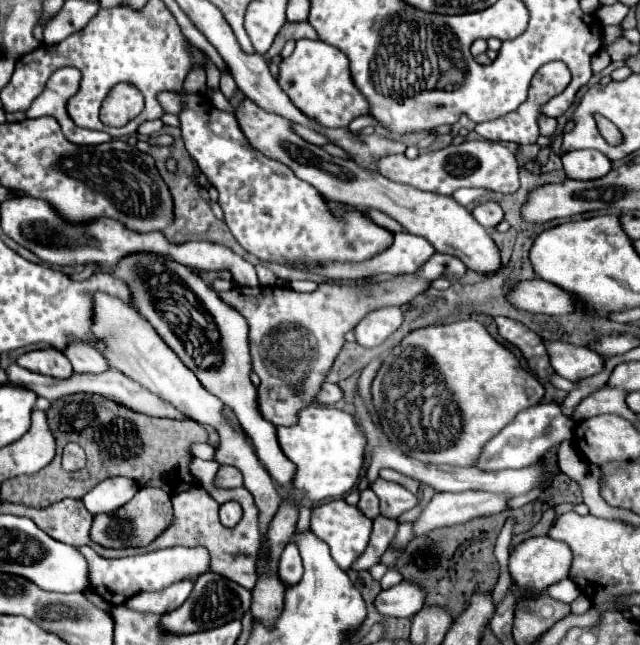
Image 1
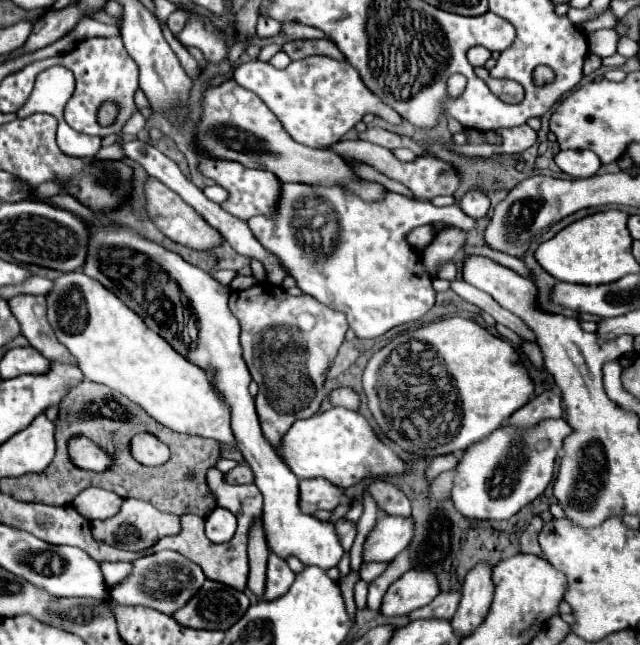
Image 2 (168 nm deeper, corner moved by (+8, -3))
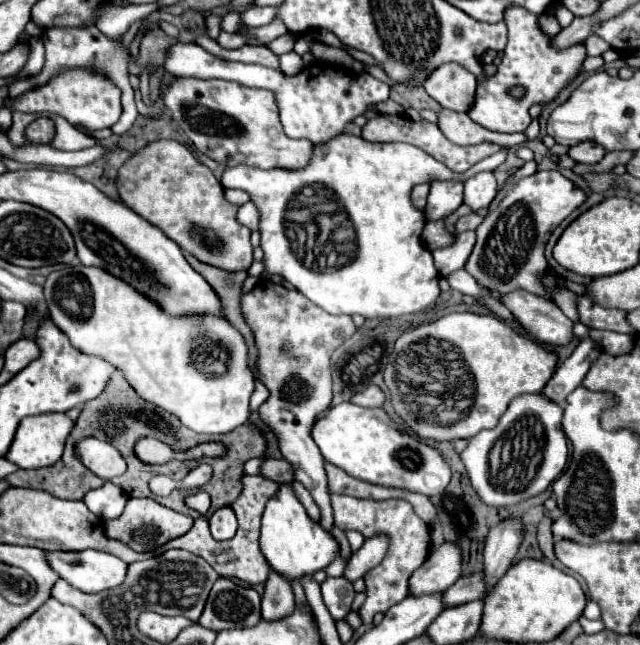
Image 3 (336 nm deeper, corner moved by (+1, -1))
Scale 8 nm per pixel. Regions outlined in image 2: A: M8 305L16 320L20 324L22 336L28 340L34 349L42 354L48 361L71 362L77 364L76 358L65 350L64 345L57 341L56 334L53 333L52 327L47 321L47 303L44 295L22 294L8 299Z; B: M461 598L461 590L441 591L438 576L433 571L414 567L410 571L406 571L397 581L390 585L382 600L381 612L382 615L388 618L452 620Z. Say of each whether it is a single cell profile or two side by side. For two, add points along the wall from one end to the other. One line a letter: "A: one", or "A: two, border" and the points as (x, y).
A: one
B: two, border (441, 592), (430, 602), (412, 610), (405, 618)

